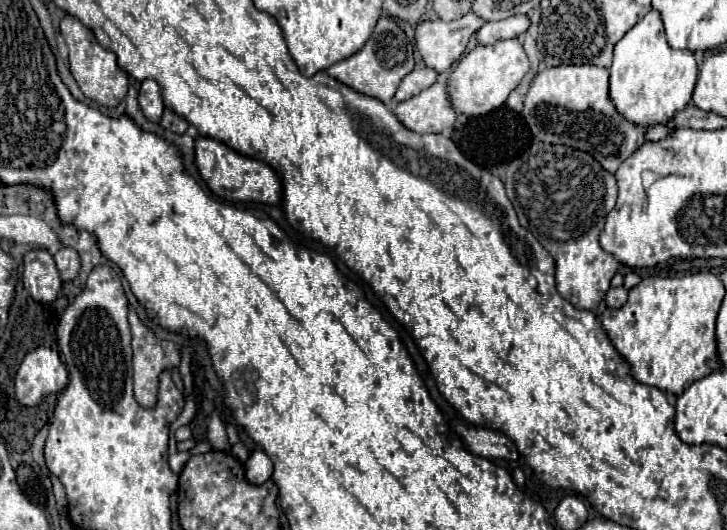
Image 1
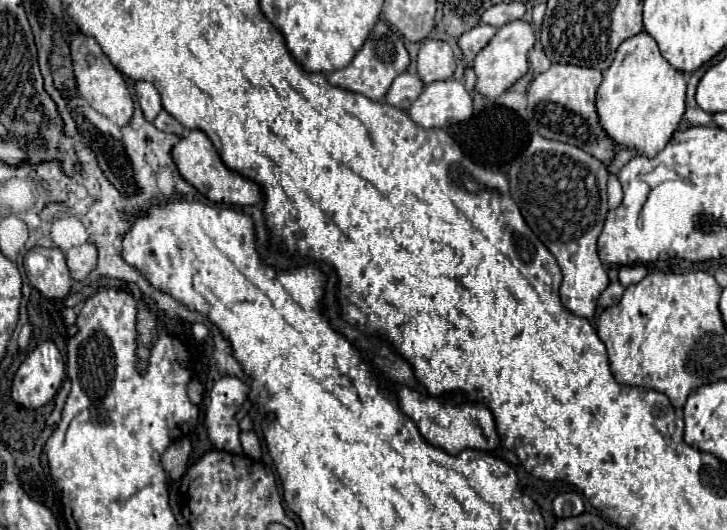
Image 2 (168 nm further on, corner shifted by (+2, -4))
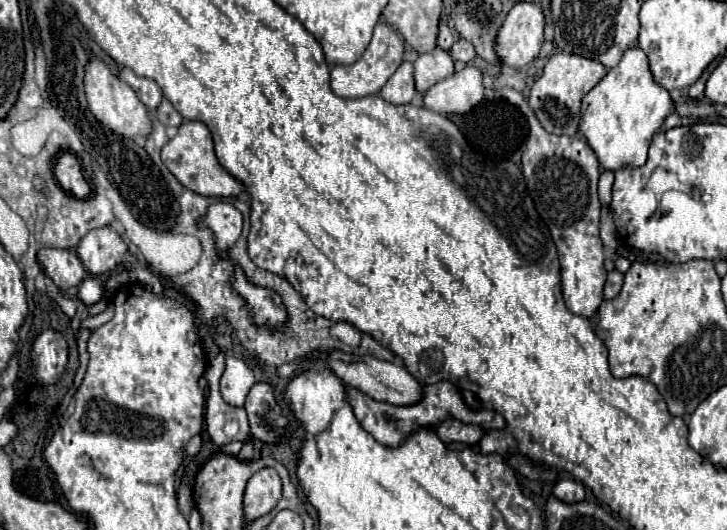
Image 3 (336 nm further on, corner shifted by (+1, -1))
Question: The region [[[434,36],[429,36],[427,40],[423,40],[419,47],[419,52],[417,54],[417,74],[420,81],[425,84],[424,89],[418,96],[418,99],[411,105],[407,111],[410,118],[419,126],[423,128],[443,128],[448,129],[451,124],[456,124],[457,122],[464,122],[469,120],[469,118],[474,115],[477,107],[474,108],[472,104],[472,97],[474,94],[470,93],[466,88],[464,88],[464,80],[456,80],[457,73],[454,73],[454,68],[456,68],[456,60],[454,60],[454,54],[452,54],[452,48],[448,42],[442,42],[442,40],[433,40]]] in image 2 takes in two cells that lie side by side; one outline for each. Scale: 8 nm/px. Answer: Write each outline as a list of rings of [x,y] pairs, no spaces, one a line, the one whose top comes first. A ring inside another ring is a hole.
[[[429,36],[423,40],[417,54],[417,74],[420,81],[425,85],[456,76],[456,60],[452,54],[452,48],[448,42],[433,40],[434,36]]]
[[[453,76],[448,80],[432,82],[425,85],[424,89],[418,96],[418,99],[411,105],[407,111],[410,118],[423,128],[443,128],[448,129],[451,124],[464,122],[474,115],[477,107],[472,104],[474,94],[464,88],[464,80],[456,80],[458,77]]]

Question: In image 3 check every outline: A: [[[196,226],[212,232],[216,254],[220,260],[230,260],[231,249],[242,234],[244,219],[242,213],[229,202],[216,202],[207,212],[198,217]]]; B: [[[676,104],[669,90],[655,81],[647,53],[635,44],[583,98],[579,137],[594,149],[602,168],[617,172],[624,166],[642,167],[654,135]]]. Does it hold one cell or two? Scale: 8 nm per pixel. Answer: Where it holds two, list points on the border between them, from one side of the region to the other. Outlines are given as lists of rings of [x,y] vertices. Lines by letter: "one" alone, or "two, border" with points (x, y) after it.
A: one
B: one

